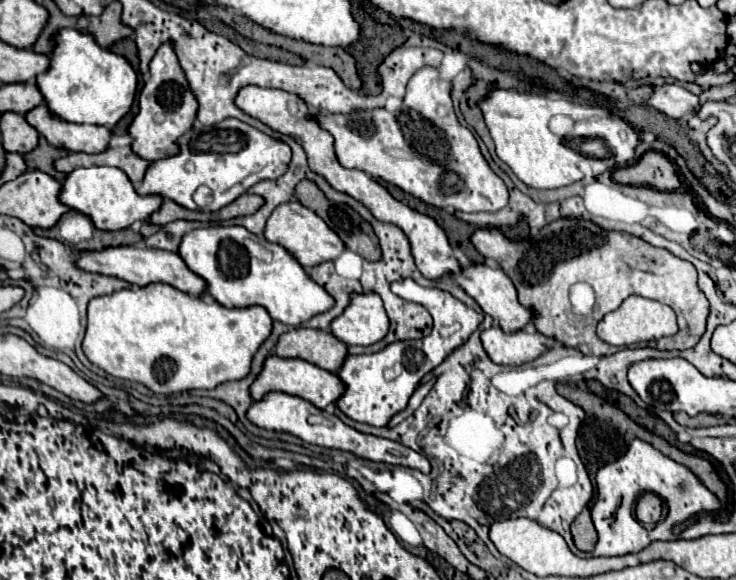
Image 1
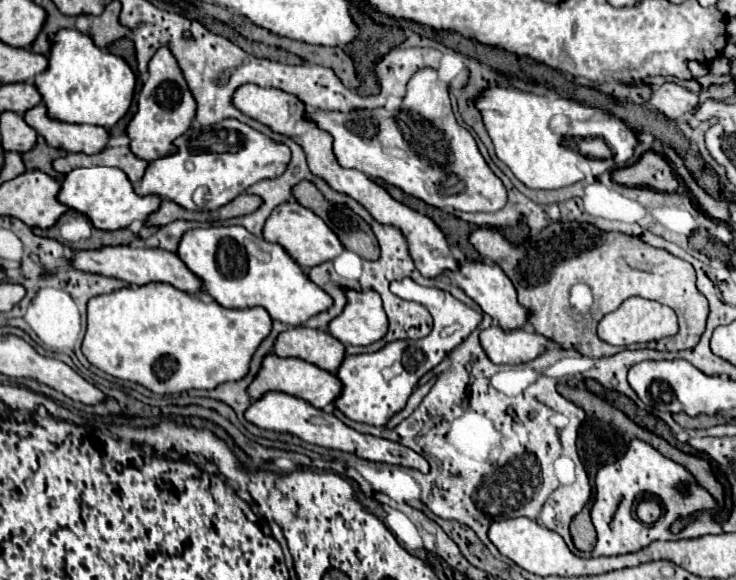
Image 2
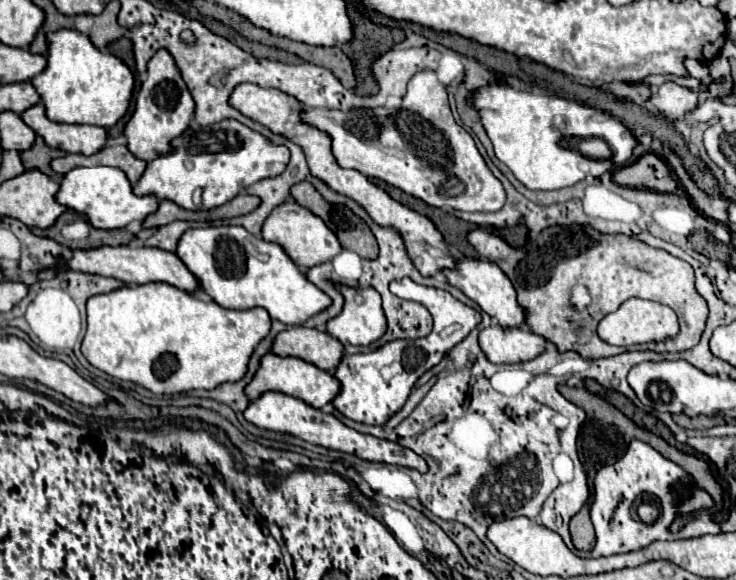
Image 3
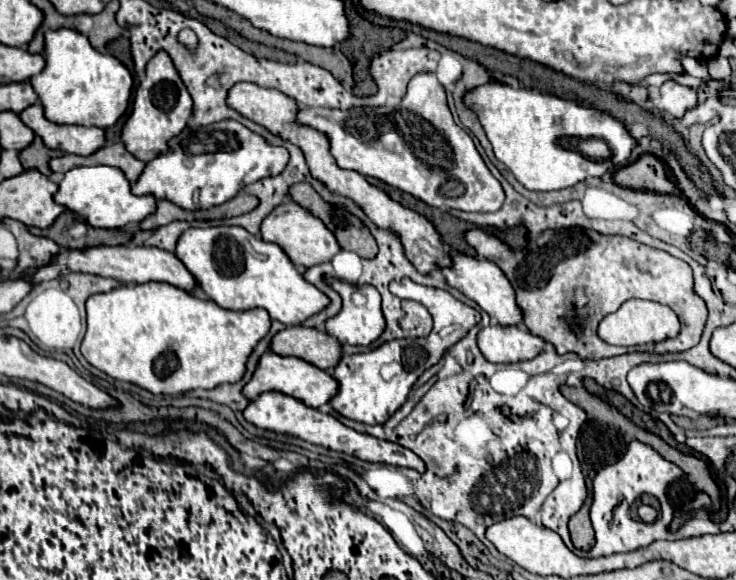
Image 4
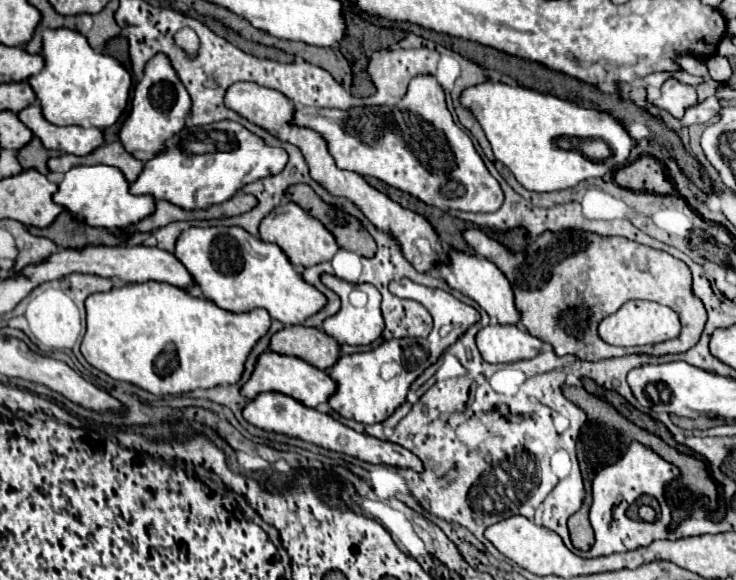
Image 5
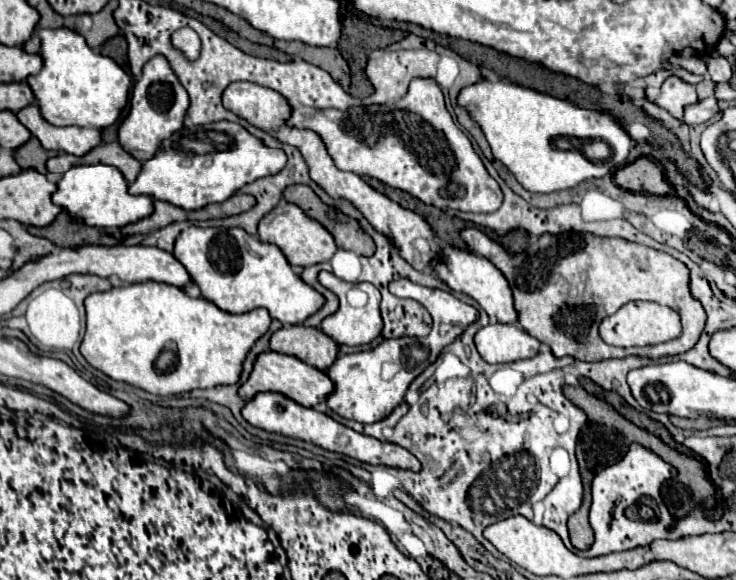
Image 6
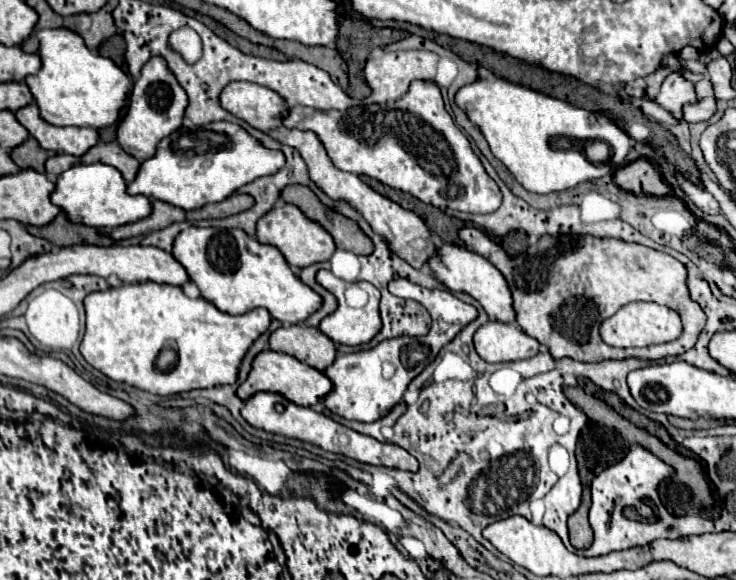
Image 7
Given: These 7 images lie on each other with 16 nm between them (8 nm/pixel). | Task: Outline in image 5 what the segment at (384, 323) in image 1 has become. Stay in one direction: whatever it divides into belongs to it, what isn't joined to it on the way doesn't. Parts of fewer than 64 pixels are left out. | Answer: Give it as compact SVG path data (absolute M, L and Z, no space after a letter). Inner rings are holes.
M324 274L324 284L328 284L328 288L332 288L342 298L340 312L324 322L324 332L334 336L340 344L366 346L374 342L384 330L384 318L380 312L380 292L372 284L362 284L362 292L366 292L368 302L366 306L356 308L348 302L350 294L348 282Z

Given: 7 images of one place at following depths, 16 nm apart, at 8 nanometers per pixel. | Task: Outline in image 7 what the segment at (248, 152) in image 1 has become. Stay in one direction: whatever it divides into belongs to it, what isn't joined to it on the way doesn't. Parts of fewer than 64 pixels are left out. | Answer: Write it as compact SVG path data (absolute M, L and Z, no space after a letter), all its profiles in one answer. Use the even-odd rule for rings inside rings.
M212 122L206 126L184 126L160 142L154 158L142 162L136 180L128 184L128 194L144 194L184 210L196 210L210 202L226 200L256 178L276 174L284 164L284 152L264 148L240 124Z

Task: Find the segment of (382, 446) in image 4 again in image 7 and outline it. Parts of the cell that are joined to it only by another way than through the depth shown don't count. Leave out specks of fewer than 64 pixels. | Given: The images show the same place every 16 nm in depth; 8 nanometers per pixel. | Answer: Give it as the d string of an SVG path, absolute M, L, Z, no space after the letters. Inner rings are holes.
M258 392L256 396L252 396L244 404L242 416L254 428L260 428L260 430L266 430L266 432L274 432L274 434L282 434L282 436L288 436L288 438L298 438L298 440L310 442L314 446L320 446L320 448L324 448L328 452L344 454L348 458L354 458L358 462L366 462L366 464L372 464L372 466L388 466L388 468L412 470L412 472L416 472L418 466L420 466L418 460L412 454L408 454L404 448L400 448L396 444L390 444L390 442L378 442L372 436L358 434L352 428L346 428L340 422L324 416L322 412L314 412L310 408L298 406L294 402L288 402L284 396L280 396L276 392ZM276 404L282 404L284 410L278 412Z

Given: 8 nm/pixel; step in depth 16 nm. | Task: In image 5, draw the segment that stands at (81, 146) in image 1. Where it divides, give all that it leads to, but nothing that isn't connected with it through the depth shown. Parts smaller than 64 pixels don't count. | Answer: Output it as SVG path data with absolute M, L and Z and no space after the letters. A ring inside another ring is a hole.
M36 102L18 114L20 120L32 128L34 136L50 150L60 150L76 156L88 156L104 144L104 132L100 128L84 126L56 126L42 116L42 106Z

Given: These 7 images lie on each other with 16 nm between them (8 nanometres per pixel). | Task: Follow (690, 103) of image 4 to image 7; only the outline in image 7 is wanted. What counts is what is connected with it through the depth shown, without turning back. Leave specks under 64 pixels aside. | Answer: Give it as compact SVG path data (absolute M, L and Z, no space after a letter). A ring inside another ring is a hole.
M672 72L672 74L664 80L664 84L662 84L662 88L660 88L660 94L656 96L656 102L658 102L664 110L672 112L674 118L680 120L680 118L682 118L682 106L696 102L694 84L688 82L688 80L684 80L684 78L678 76L676 72Z

